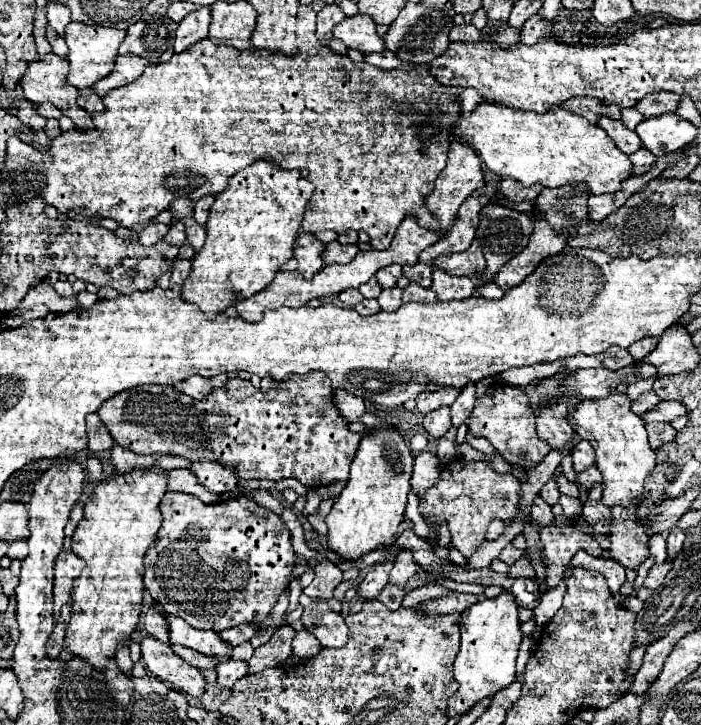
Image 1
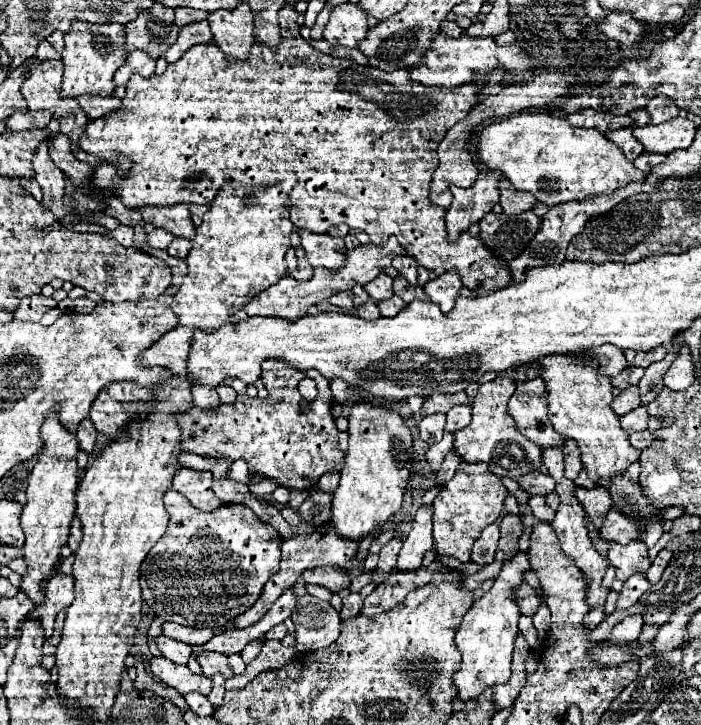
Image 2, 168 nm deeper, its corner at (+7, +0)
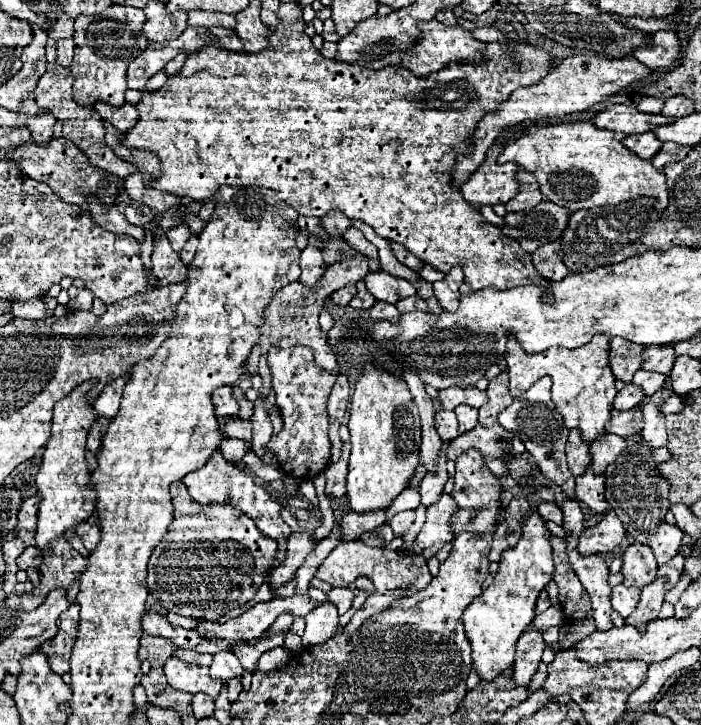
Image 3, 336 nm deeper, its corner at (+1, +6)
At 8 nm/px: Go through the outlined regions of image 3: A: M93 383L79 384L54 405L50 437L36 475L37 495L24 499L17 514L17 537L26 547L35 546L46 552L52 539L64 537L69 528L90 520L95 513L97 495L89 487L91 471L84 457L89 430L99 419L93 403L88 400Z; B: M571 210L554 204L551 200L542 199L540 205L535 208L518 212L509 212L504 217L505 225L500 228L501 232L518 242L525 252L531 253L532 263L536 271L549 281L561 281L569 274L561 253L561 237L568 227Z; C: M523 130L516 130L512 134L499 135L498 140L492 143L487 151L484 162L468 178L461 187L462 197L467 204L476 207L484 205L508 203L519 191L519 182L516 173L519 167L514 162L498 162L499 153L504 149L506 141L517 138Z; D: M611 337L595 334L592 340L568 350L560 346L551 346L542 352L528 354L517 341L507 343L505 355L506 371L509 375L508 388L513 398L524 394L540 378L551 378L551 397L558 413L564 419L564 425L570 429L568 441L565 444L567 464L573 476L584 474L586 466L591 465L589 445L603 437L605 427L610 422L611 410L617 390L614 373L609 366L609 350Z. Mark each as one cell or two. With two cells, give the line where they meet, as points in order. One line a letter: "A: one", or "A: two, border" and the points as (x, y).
A: two, border (38, 494), (40, 500), (36, 514), (35, 545)
B: two, border (560, 239), (550, 241), (543, 246), (540, 245), (531, 253)
C: one
D: two, border (570, 429), (572, 427), (578, 428), (581, 439), (589, 444)

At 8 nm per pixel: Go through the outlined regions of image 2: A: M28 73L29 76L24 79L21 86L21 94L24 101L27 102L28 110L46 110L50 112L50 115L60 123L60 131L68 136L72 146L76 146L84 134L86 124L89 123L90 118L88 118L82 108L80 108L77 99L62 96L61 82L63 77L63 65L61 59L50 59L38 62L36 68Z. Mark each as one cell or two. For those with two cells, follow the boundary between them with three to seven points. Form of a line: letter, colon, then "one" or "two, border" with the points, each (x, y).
A: one

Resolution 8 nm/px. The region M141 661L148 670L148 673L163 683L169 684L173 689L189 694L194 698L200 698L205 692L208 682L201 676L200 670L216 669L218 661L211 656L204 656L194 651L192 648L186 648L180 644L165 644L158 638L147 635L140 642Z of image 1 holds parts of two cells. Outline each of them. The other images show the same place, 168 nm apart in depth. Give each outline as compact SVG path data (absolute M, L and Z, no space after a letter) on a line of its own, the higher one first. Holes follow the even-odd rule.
M147 635L140 642L141 661L148 673L173 689L200 698L208 682L201 676L201 671L175 655L170 643L165 644L158 638Z
M170 644L173 653L181 659L185 660L188 664L191 664L198 670L210 670L216 669L218 661L211 656L204 656L201 653L194 651L192 648L186 648L180 644Z

